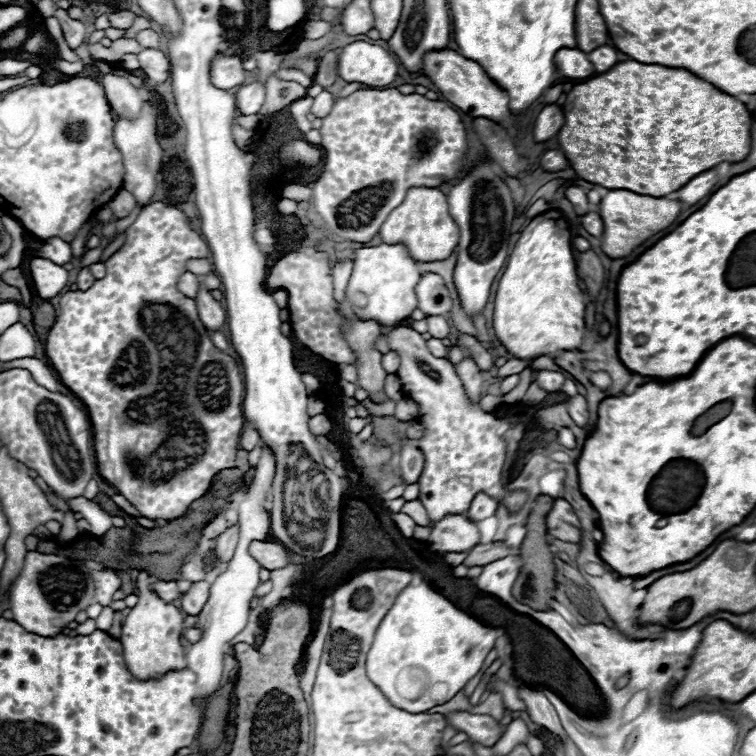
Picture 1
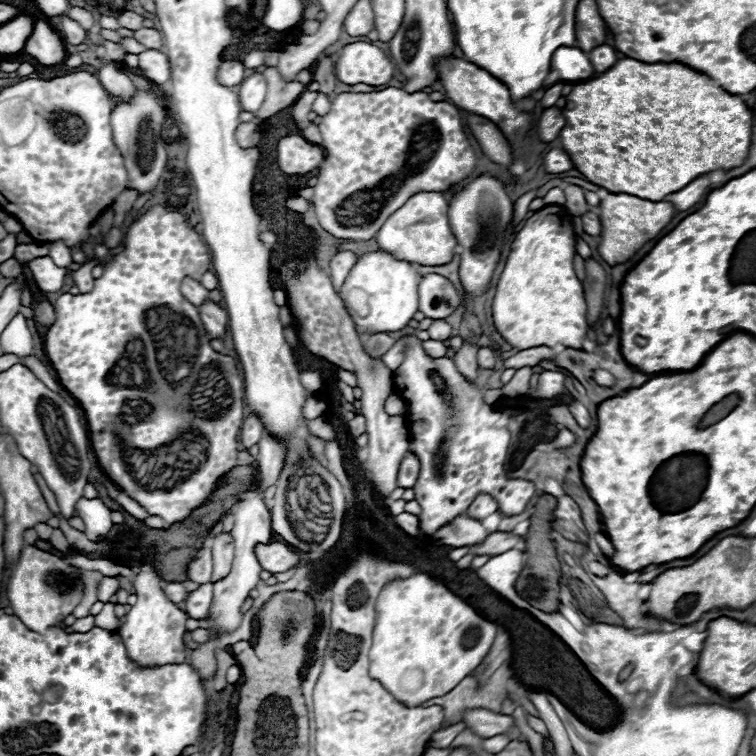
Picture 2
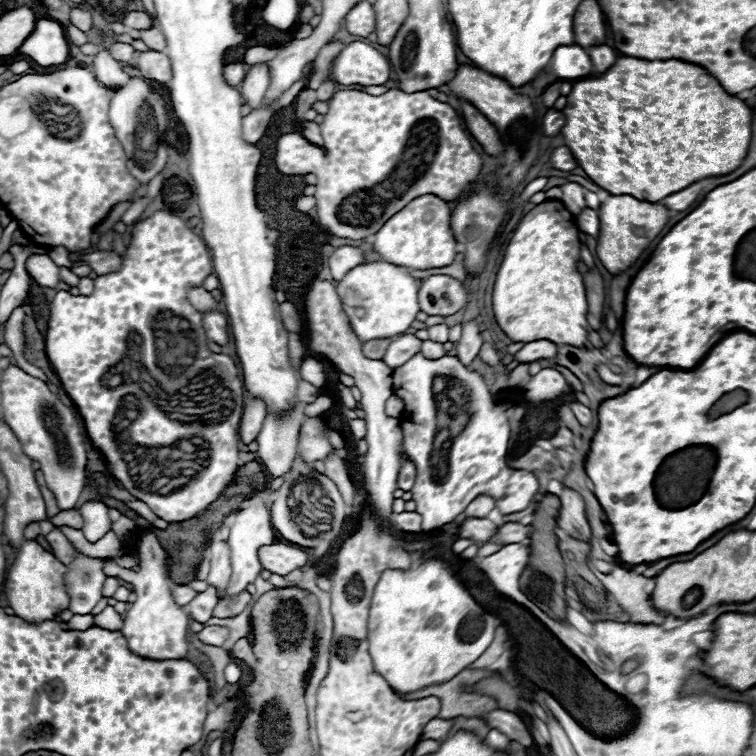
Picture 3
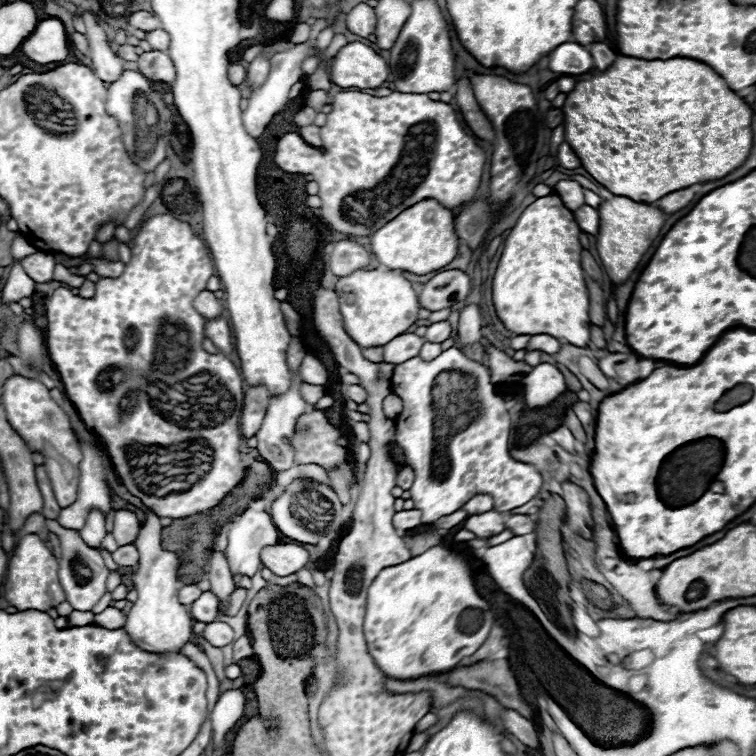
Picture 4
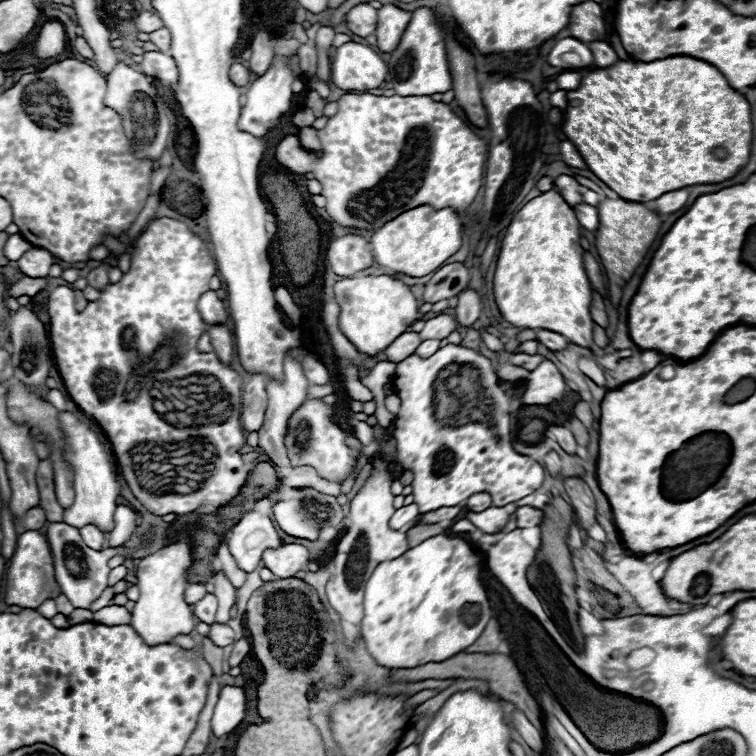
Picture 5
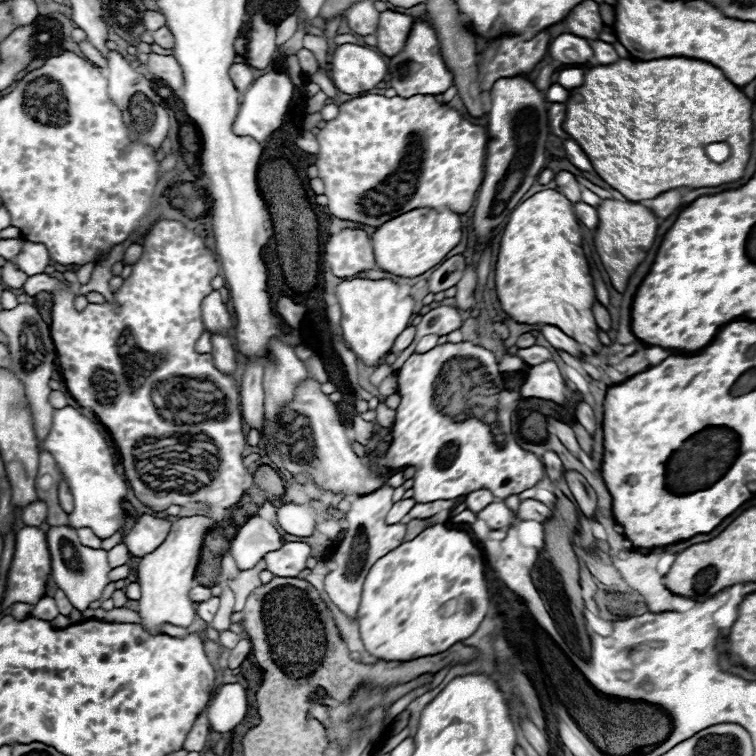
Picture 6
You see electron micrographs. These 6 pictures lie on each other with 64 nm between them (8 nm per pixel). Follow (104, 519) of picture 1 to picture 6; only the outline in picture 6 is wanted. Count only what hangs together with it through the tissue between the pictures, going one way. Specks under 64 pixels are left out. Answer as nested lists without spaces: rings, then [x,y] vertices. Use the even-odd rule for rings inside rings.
[[[78,528],[76,530],[80,542],[84,542],[84,546],[92,546],[92,548],[100,548],[100,538],[90,530],[90,528]]]

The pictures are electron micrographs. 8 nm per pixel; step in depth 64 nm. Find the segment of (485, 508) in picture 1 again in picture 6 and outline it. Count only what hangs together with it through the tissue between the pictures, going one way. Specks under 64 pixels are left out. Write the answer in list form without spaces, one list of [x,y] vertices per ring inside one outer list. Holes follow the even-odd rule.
[[[474,490],[472,494],[464,496],[464,504],[468,510],[478,514],[484,506],[488,506],[494,500],[494,494],[490,490]]]

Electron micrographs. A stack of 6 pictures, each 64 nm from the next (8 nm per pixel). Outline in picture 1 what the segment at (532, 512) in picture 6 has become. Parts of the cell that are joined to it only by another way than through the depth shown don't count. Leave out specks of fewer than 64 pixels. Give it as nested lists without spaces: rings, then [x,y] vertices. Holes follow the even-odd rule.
[[[490,542],[490,544],[476,544],[470,552],[468,552],[468,556],[466,556],[466,564],[468,566],[474,566],[474,564],[480,564],[480,566],[484,566],[484,564],[488,564],[488,562],[494,562],[496,558],[504,558],[506,554],[508,554],[510,550],[506,548],[506,544],[504,542]]]

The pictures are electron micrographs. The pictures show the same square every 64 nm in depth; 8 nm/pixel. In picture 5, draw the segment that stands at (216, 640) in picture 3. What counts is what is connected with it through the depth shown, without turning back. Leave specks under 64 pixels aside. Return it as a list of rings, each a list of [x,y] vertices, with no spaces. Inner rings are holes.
[[[212,624],[210,626],[210,640],[216,644],[216,646],[230,646],[236,642],[234,638],[234,630],[230,626],[224,626],[224,624]]]

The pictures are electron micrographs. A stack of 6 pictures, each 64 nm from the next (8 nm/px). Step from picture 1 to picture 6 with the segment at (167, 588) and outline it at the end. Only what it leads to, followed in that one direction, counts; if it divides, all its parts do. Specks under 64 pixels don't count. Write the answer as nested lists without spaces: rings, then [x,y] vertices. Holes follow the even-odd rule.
[[[194,586],[192,590],[190,590],[190,600],[192,602],[204,602],[204,600],[208,600],[208,598],[212,598],[212,590],[208,588],[208,586]]]

